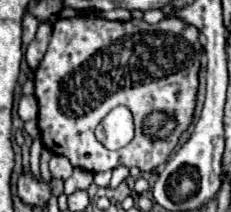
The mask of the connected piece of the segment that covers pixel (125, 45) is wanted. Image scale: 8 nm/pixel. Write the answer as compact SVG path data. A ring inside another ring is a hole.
M166 17L156 25L148 25L144 19L58 19L50 47L34 73L38 129L44 147L54 155L66 157L72 167L90 173L113 170L120 165L152 173L170 159L182 133L194 121L198 71L204 55L198 37L196 27L176 17ZM116 105L124 105L132 111L135 135L124 148L110 151L94 137L94 129ZM158 107L174 115L178 127L168 139L152 141L146 139L140 123Z

